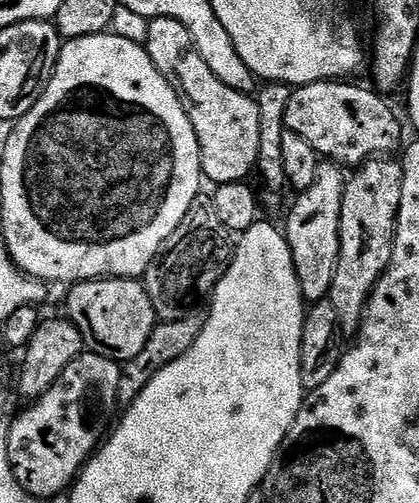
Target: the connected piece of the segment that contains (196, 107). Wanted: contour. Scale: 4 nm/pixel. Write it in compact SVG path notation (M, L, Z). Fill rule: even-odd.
M171 19L149 20L145 41L152 65L166 78L168 85L180 97L192 129L196 129L196 141L200 145L200 165L203 176L211 184L241 183L249 180L258 166L260 153L260 109L247 92L228 89L196 49L188 29L180 21Z

